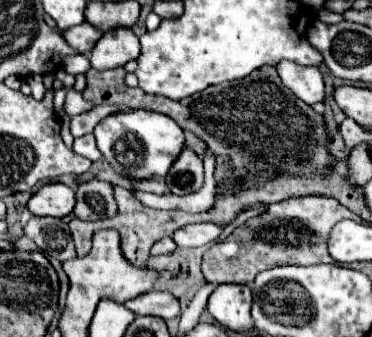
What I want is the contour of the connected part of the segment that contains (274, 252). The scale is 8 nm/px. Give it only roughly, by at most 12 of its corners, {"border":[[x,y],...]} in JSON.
{"border":[[332,197],[274,205],[202,259],[208,283],[250,285],[278,265],[336,263]]}

